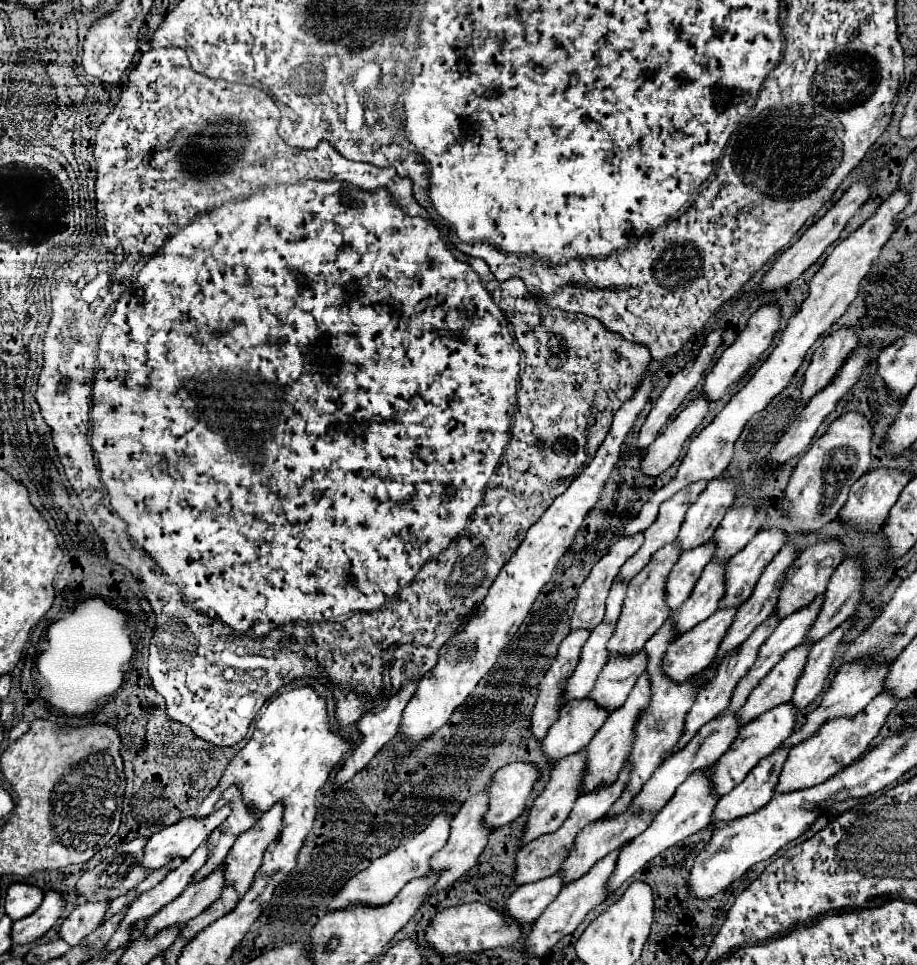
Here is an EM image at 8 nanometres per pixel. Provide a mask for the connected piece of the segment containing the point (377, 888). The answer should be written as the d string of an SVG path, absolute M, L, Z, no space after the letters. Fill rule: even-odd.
M447 810L435 814L433 820L425 826L425 830L421 830L419 834L415 834L403 846L399 846L399 848L387 852L385 856L373 860L369 868L365 868L363 872L359 872L357 876L353 876L341 888L341 892L335 896L335 900L329 904L329 910L345 908L351 902L371 904L371 906L381 906L381 904L391 902L407 882L411 882L413 878L425 876L431 870L431 856L435 852L439 852L439 848L443 848L443 844L447 844L447 836L451 832L451 820L453 820L453 814L447 812Z

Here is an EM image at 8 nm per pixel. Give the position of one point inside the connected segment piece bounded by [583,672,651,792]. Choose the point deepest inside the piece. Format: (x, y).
(610, 747)

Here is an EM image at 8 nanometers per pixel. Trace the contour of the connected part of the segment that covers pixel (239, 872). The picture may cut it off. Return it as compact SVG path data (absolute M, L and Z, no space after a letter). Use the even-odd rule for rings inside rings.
M277 802L261 816L253 828L243 832L229 850L225 858L225 880L227 884L235 884L239 896L243 896L251 886L267 846L279 838L281 820L283 804Z

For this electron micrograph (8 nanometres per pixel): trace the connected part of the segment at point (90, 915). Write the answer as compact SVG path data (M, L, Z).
M83 902L83 904L79 904L61 924L61 928L59 928L61 938L67 944L77 946L85 936L89 936L103 922L107 908L109 908L109 902Z

